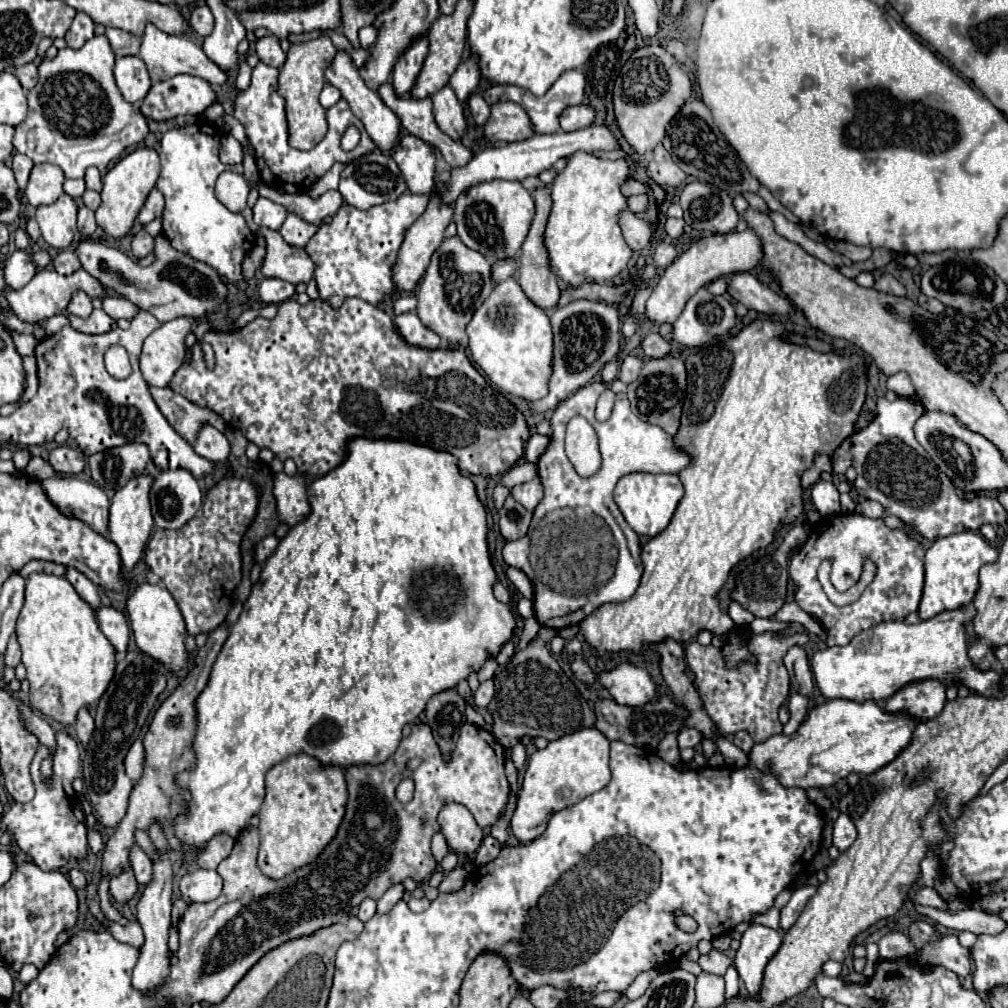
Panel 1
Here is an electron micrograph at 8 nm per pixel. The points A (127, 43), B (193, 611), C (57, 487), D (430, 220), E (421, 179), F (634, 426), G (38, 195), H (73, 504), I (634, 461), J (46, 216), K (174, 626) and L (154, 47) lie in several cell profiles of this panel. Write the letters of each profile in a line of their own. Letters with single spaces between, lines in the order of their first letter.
A
B
C H
D
E
F I
G
J
K
L

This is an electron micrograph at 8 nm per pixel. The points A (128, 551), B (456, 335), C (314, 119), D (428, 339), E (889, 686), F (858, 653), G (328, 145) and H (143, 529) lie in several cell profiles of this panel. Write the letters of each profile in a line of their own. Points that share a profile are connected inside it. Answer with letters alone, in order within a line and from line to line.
A H
B
C
D
E F
G

